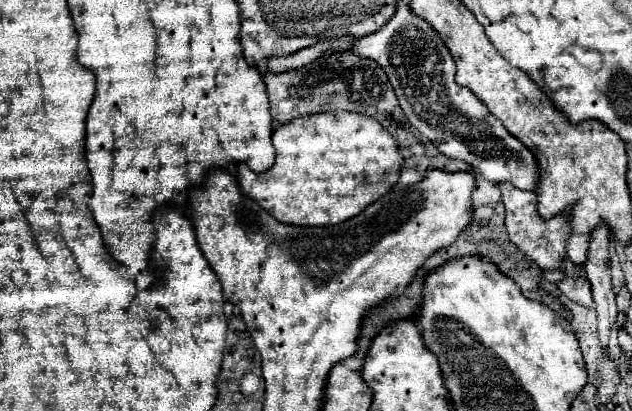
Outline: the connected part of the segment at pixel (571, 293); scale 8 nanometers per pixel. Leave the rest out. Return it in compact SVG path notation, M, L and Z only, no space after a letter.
M567 277L561 283L557 283L557 287L575 303L583 305L583 307L593 307L593 297L591 297L591 285L587 279L583 277Z

